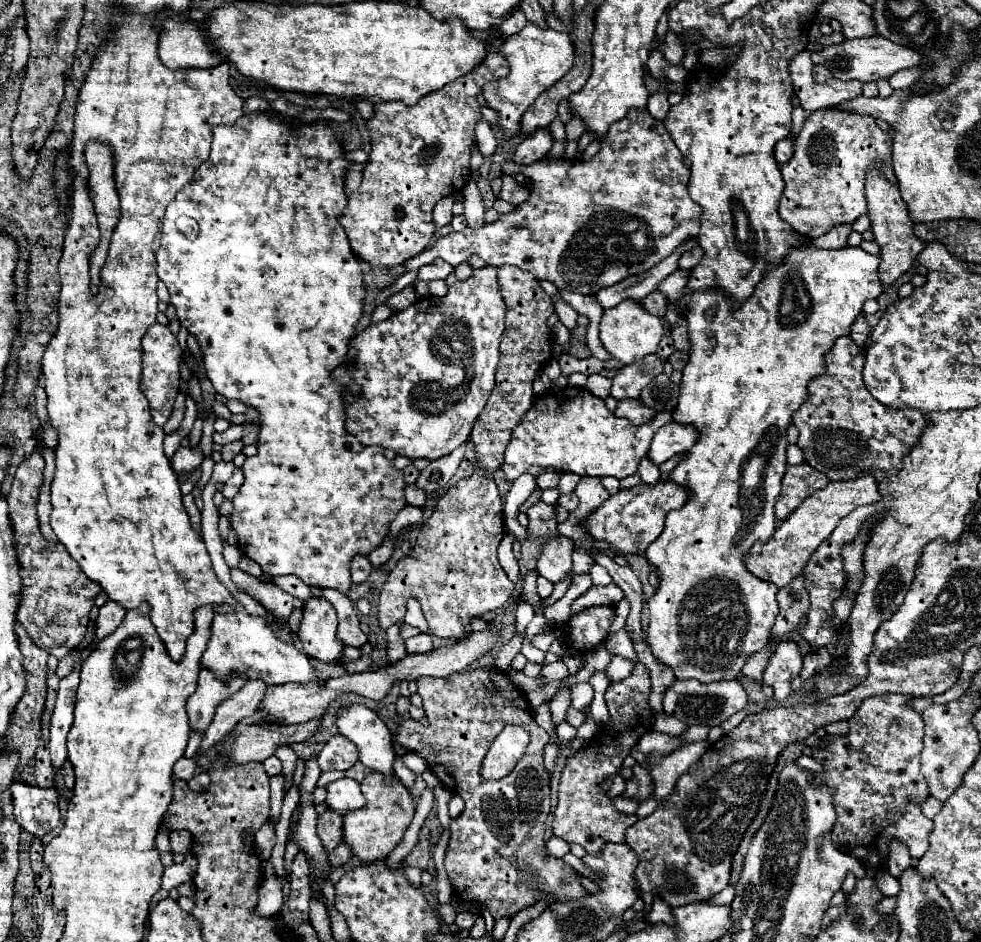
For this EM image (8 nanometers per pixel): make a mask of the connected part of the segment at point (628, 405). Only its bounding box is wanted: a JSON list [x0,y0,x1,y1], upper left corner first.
[615,399,655,425]

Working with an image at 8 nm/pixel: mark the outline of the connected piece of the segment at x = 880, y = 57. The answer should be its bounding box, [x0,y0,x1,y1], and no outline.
[811,35,921,81]

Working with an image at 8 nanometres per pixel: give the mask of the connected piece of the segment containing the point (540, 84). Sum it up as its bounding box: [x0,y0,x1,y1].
[483,23,573,137]

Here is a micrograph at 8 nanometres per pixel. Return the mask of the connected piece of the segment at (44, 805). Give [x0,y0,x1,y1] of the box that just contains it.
[11,783,59,835]

